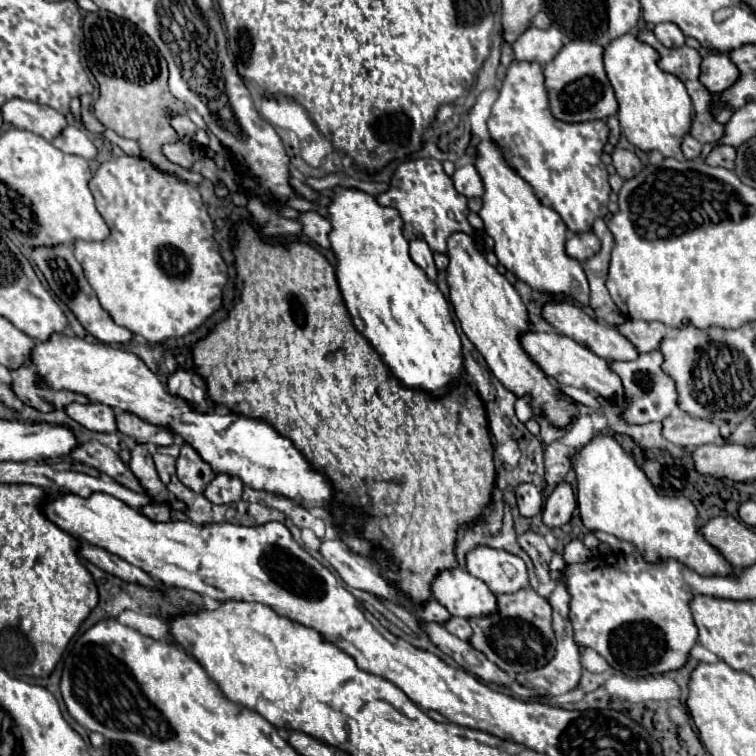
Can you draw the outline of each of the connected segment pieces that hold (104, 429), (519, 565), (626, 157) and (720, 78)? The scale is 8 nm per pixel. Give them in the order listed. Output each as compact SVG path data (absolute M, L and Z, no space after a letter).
M70 403L66 407L66 413L78 421L80 425L84 425L86 429L92 431L100 431L100 433L112 433L116 431L116 419L114 419L114 411L108 405L100 405L100 403Z
M476 547L466 557L468 573L482 579L494 593L514 593L528 585L528 571L518 555L492 547Z
M618 149L612 153L612 165L616 167L616 173L622 179L632 179L640 173L640 159L636 157L636 153L626 151L626 149Z
M710 53L702 59L702 73L700 73L700 81L704 83L704 87L708 87L714 95L720 95L722 91L726 91L728 87L732 87L736 83L736 79L740 77L738 67L730 61L730 57L726 53Z

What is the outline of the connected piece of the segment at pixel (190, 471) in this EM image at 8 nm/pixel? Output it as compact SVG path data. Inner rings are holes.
M184 445L180 449L180 457L176 463L178 463L178 479L196 493L202 493L204 487L214 479L212 467L190 445Z

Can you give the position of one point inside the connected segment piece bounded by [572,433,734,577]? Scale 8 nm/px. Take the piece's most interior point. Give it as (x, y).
(614, 496)

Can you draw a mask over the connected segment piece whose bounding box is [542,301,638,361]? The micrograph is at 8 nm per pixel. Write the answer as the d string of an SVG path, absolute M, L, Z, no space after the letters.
M548 303L544 309L542 309L542 315L544 319L556 327L558 333L574 339L576 343L580 343L582 347L590 349L592 353L596 353L598 357L602 359L608 359L608 361L632 361L638 357L638 351L636 347L624 337L620 335L620 331L616 327L608 327L608 325L602 325L598 323L596 319L590 319L580 307L576 305L570 305L570 303Z

